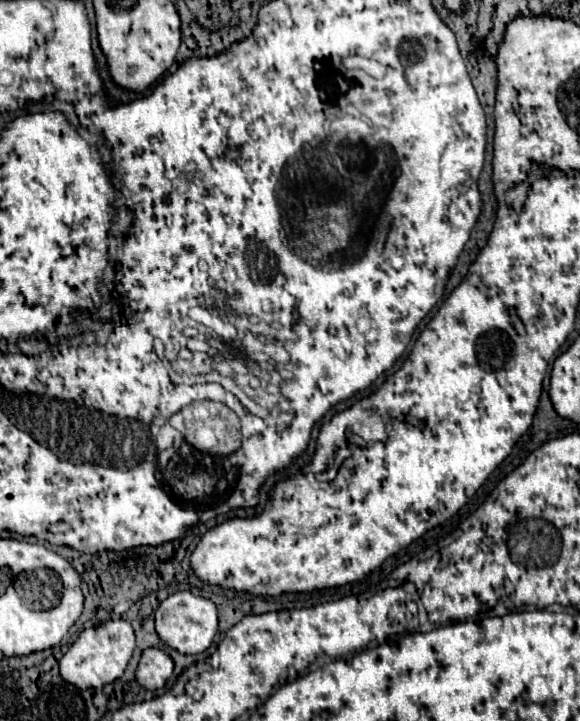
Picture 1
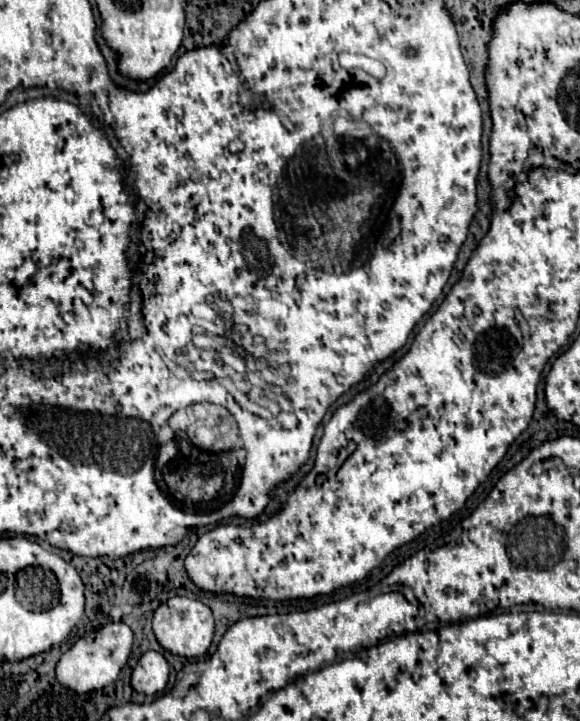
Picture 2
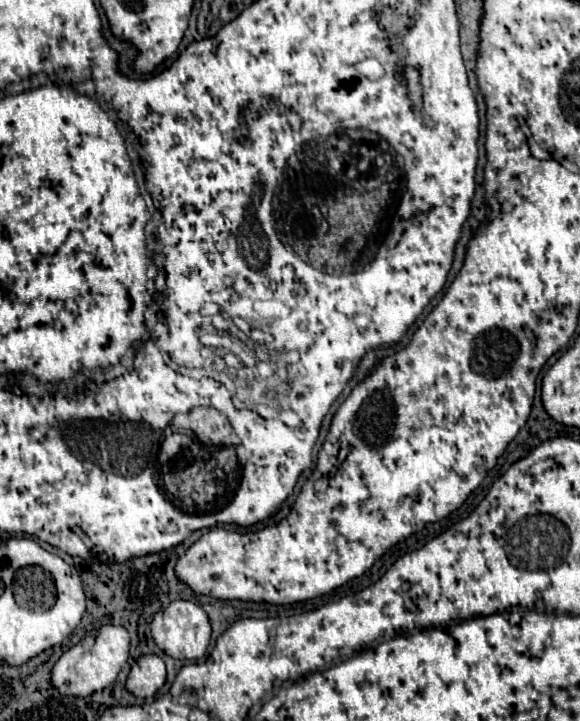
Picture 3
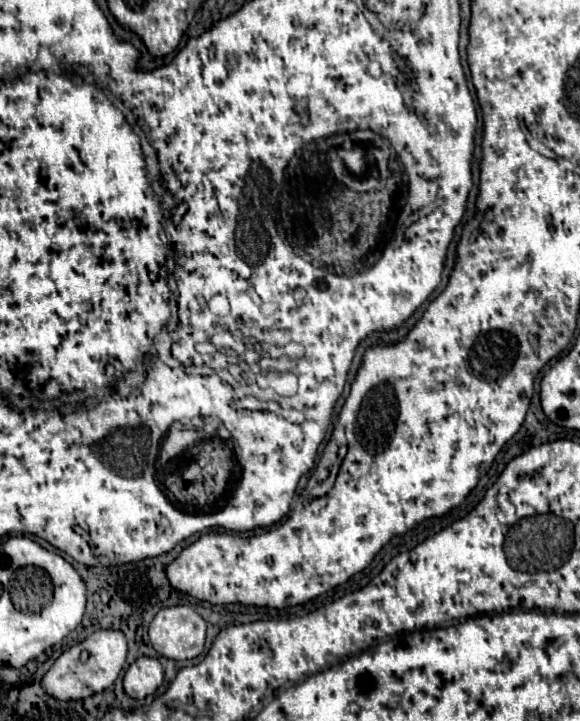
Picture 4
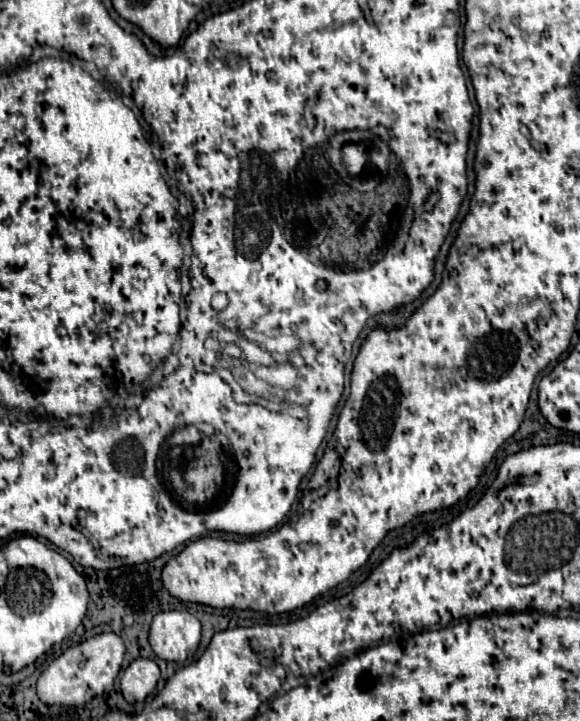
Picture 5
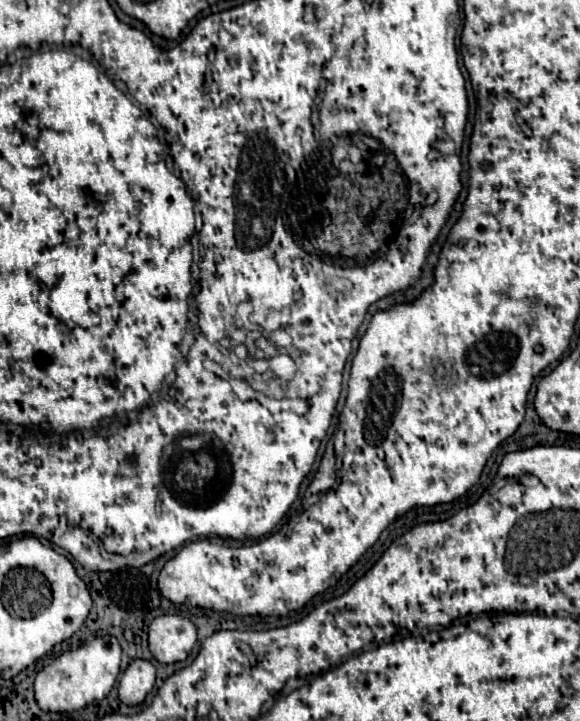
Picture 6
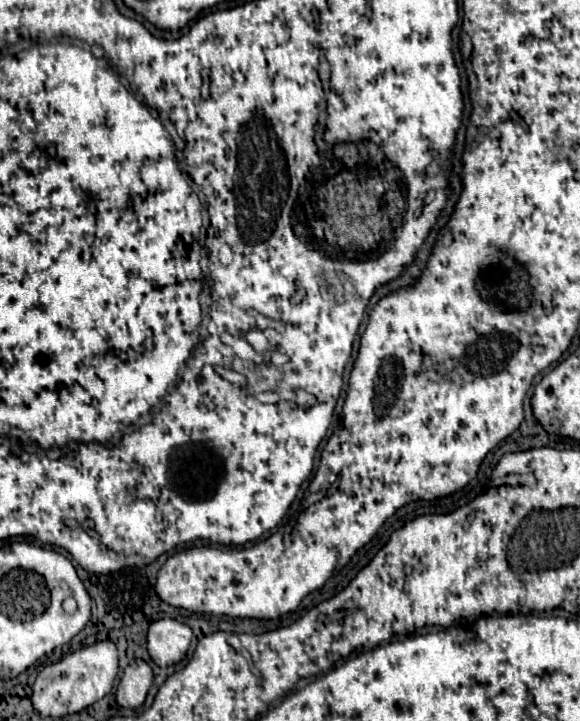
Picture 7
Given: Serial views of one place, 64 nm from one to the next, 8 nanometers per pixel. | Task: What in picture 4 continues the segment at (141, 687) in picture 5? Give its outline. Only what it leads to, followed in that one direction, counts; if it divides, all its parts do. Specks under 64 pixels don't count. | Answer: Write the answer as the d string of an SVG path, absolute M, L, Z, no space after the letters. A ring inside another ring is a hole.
M142 656L134 664L130 664L130 668L126 670L124 692L134 700L142 700L154 694L162 684L162 680L164 680L164 672L160 662L156 658Z

